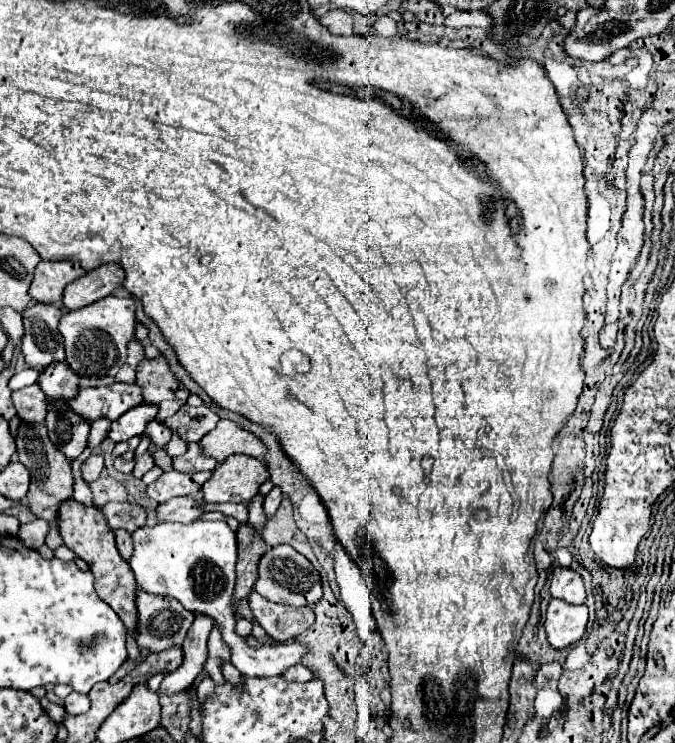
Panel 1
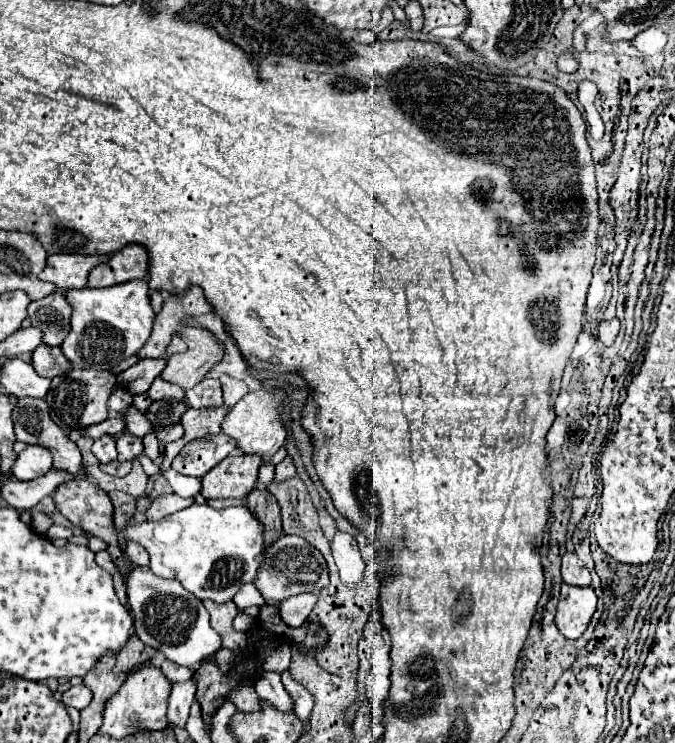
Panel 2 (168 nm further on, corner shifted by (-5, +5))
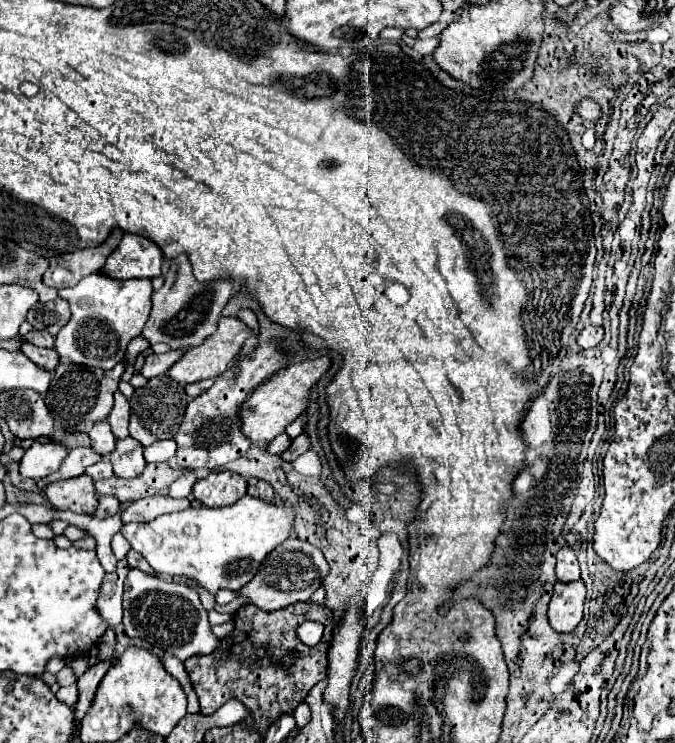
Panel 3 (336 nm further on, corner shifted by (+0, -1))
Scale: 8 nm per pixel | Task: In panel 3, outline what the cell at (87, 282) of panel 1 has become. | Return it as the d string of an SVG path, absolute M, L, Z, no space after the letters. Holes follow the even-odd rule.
M125 234L117 250L107 258L103 274L113 280L151 280L155 276L161 276L161 266L163 254L159 252L157 244L137 234Z

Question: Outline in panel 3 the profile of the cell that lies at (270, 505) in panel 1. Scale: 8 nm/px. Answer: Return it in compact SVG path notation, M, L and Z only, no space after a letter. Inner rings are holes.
M299 434L293 442L291 442L291 446L281 454L281 460L283 462L293 462L295 458L299 458L303 452L307 452L309 450L309 440L307 440L307 436L305 434Z

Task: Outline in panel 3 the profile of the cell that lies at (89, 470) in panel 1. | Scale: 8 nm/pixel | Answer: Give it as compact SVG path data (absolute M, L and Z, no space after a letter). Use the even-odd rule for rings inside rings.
M107 420L95 424L89 430L89 438L91 438L91 448L99 454L99 456L107 456L115 450L115 436L111 434L111 426Z

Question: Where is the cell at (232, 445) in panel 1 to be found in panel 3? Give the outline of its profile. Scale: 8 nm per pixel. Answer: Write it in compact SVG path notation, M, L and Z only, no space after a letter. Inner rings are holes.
M317 358L303 364L293 364L279 370L277 374L267 378L261 386L257 386L249 394L249 398L239 406L243 436L249 438L251 444L267 446L273 438L283 434L285 428L305 410L305 396L327 368L329 368L329 358Z

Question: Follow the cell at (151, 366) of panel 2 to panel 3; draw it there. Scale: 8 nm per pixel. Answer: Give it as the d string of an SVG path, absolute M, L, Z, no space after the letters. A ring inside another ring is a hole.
M171 350L169 354L151 354L145 358L145 364L141 368L141 374L149 380L155 376L161 376L163 372L167 372L171 368L171 364L175 364L179 358L183 356L183 352L175 352Z

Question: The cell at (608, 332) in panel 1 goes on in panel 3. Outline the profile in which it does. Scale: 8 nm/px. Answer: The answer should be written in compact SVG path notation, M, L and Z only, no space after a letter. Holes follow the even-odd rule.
M587 324L583 328L583 332L579 334L579 338L577 338L579 346L583 346L583 348L593 348L601 340L603 340L603 328L601 326L591 326L591 324Z

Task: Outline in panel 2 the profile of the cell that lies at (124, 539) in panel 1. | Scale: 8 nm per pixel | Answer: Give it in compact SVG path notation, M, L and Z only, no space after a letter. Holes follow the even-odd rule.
M128 542L126 544L126 554L128 558L136 564L136 566L148 566L148 552L144 550L144 546L136 544L136 542Z

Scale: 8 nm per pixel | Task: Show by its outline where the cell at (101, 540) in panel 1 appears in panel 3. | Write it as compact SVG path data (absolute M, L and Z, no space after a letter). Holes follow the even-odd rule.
M83 474L71 480L53 482L45 488L47 502L57 510L71 510L77 514L93 514L97 508L97 492L93 480Z

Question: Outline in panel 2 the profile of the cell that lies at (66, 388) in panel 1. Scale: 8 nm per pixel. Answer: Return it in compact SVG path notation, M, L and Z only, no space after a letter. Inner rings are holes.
M40 344L32 352L32 366L44 378L54 378L54 376L66 374L72 368L70 362L64 358L62 350L56 348L56 346L52 348L48 344Z

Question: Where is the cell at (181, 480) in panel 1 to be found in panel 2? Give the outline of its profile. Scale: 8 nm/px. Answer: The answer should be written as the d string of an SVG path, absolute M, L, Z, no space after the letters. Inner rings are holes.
M224 432L206 436L202 440L190 440L174 458L172 468L180 474L202 478L236 448L236 442L232 442Z

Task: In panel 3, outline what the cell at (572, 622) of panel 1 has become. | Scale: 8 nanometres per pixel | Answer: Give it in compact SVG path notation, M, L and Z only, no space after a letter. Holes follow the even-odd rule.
M557 582L553 598L549 602L549 624L555 632L573 632L583 620L585 604L585 584L577 582Z

